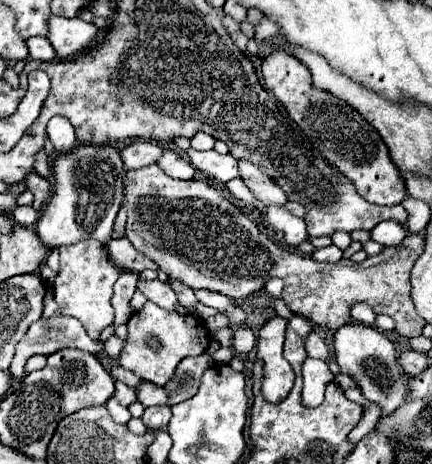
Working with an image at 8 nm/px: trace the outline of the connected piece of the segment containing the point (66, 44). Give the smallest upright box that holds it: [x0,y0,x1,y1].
[48,16,100,60]

